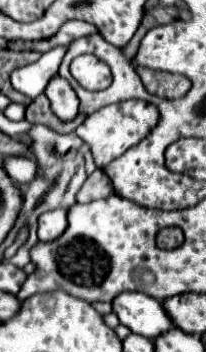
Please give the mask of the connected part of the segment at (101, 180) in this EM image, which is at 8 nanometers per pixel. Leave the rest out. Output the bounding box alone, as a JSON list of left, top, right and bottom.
[75,168,113,202]

